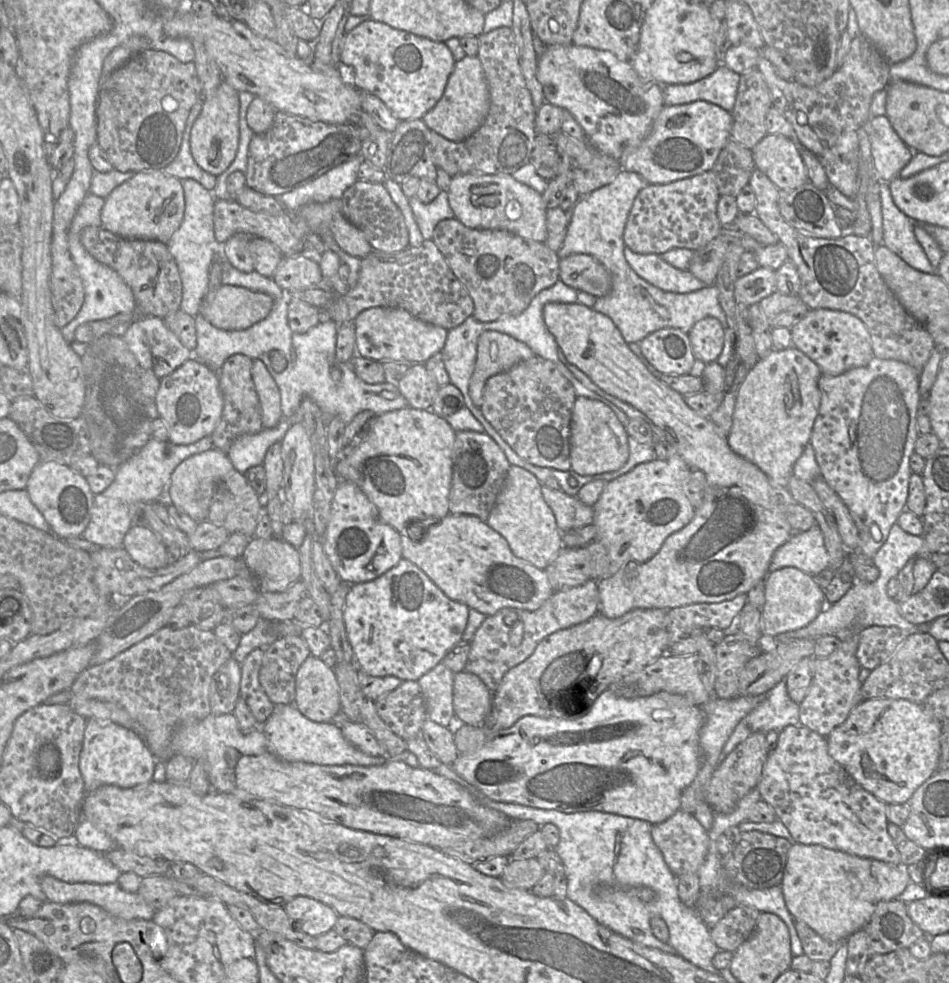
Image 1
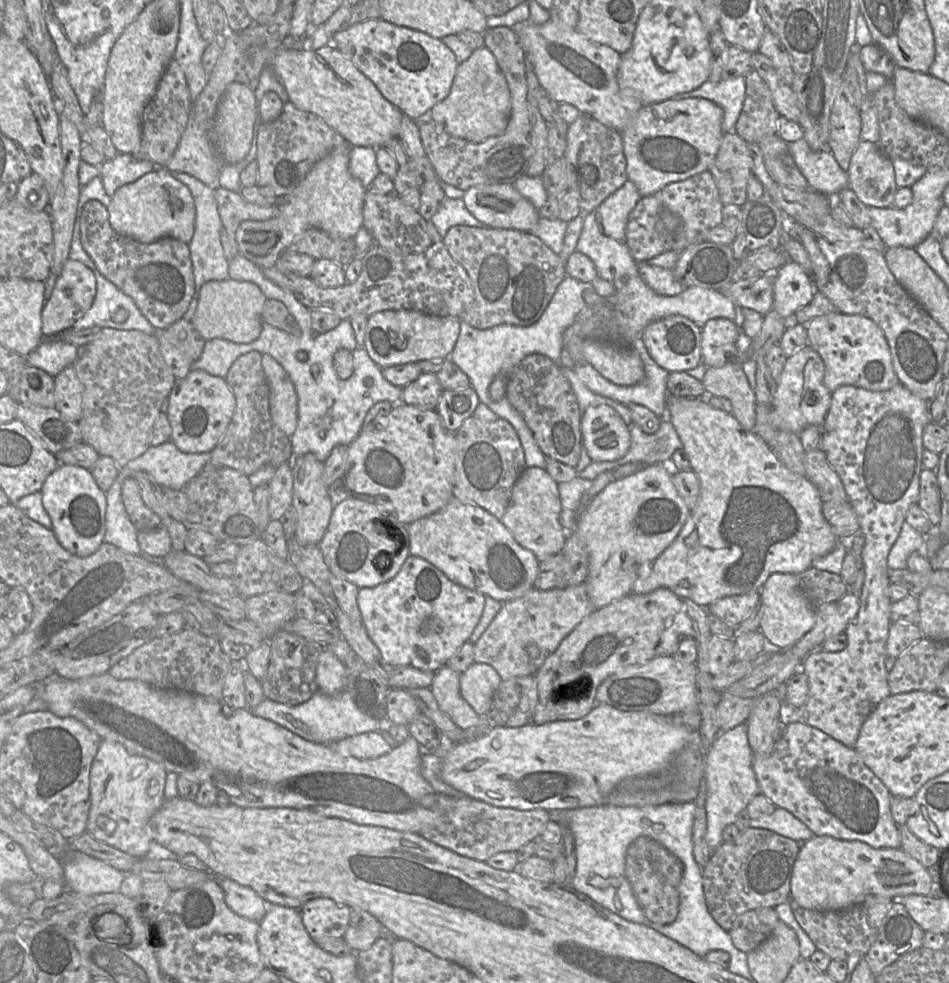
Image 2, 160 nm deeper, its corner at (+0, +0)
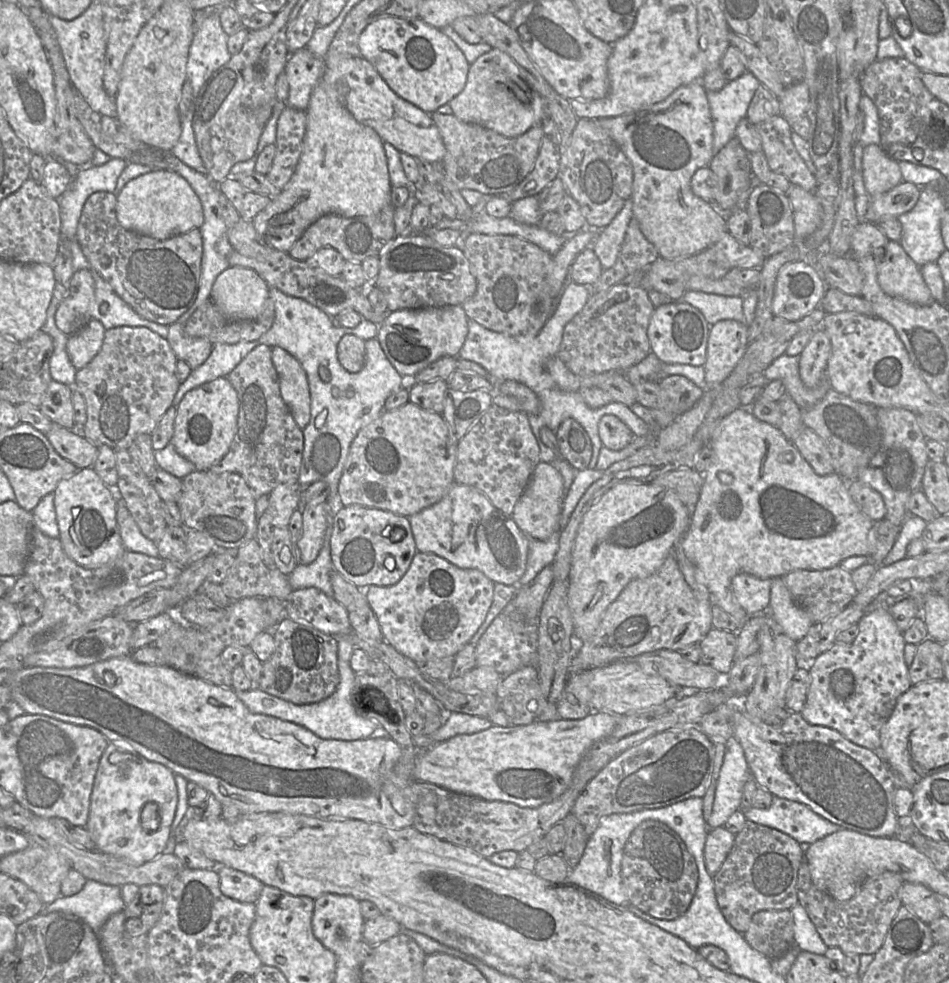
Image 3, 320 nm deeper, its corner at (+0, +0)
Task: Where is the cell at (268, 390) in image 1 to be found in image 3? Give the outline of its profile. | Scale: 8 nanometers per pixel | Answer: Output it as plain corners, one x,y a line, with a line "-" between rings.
272,347
271,358
278,374
281,397
298,427
304,429
311,415
306,373
299,361
281,347

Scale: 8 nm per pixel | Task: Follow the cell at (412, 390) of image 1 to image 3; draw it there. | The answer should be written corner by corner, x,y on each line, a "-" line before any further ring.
442,379
415,383
408,388
409,402
424,410
442,414
448,388
447,381

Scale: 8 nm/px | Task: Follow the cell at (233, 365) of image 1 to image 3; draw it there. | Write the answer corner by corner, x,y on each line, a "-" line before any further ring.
266,345
255,347
227,376
239,399
237,431
227,454
209,469
216,474
239,474
256,500
263,495
269,495
280,484
298,481
304,449
303,429
298,427
281,397
279,378
272,363
271,352
272,347

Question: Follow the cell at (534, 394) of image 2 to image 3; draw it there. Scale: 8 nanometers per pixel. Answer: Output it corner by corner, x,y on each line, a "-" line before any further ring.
566,418
555,431
561,457
576,470
588,467
592,457
592,442
579,422

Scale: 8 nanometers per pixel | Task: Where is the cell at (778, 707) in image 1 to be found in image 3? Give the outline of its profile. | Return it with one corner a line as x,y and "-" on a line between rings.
732,737
725,745
712,813
707,821
709,829
722,827
730,815
739,810
745,783
751,777
743,749
737,739

